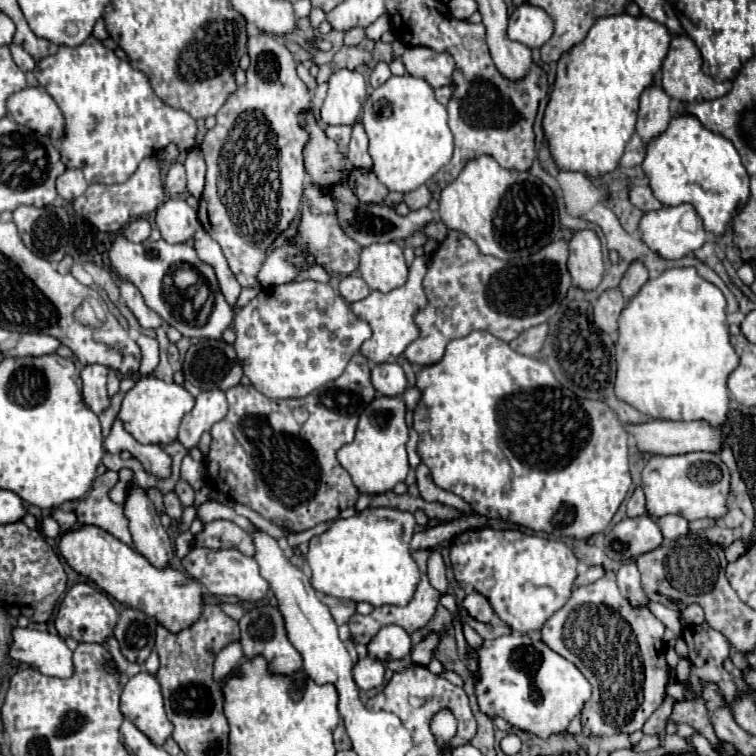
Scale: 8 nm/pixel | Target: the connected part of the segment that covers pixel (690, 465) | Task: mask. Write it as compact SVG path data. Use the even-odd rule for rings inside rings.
M716 451L686 453L686 455L652 455L642 471L642 491L646 495L646 509L652 517L668 513L692 519L718 521L726 515L726 499L730 495L730 471Z

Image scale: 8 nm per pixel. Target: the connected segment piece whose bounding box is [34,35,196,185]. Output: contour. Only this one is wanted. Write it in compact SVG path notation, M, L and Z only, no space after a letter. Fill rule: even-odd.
M90 35L78 47L60 45L56 55L36 63L34 75L64 115L64 135L56 141L64 165L80 169L88 183L124 183L138 163L174 143L180 151L196 147L196 121L154 95L148 77Z

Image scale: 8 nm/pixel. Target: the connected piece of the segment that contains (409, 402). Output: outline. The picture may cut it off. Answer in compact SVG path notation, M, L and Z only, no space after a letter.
M408 387L406 391L404 391L404 403L406 403L406 407L408 409L414 409L416 405L418 405L418 401L420 401L420 397L422 397L422 393L420 393L420 389L418 387Z

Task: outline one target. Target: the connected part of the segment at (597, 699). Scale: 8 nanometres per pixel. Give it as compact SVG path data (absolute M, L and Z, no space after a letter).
M608 571L602 579L594 581L588 587L576 587L568 603L544 623L542 641L558 655L572 661L592 683L592 697L580 713L582 727L588 727L592 737L642 731L642 725L662 705L666 697L668 665L664 659L664 623L656 619L650 609L632 609L628 605L628 601L620 597L616 575L612 571Z

